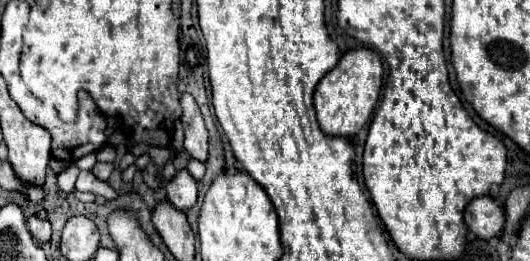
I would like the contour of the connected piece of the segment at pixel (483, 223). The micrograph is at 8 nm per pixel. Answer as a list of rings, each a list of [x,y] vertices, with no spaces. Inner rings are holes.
[[[477,196],[465,208],[467,228],[483,240],[499,236],[503,230],[503,222],[505,222],[505,212],[501,206],[495,204],[491,196]]]

